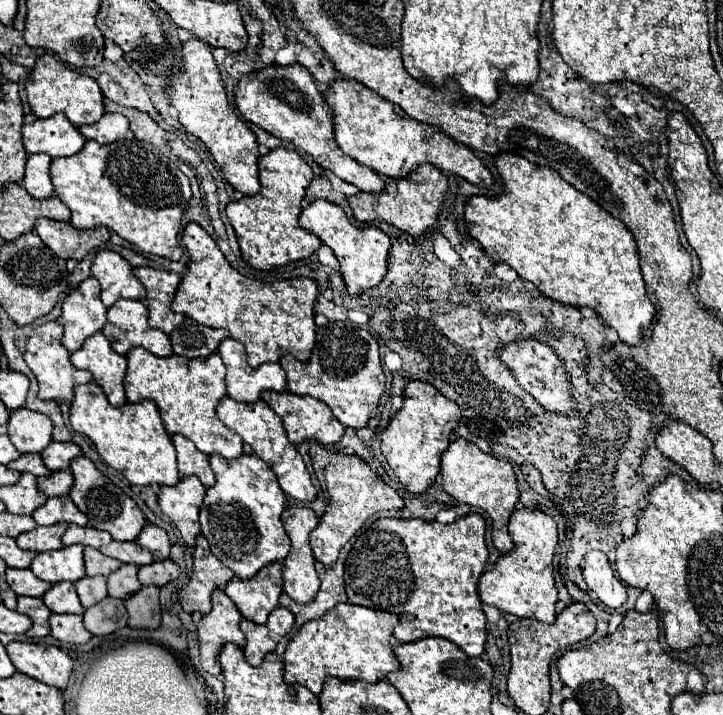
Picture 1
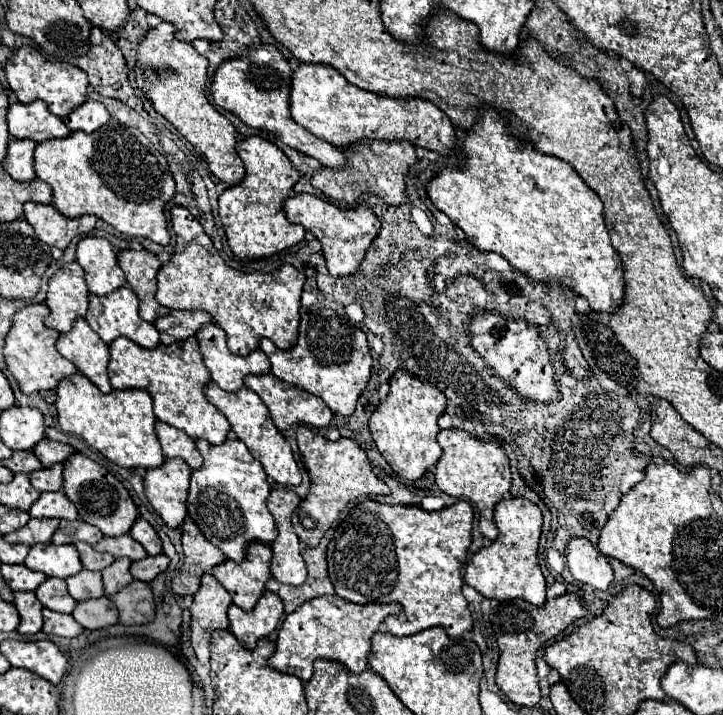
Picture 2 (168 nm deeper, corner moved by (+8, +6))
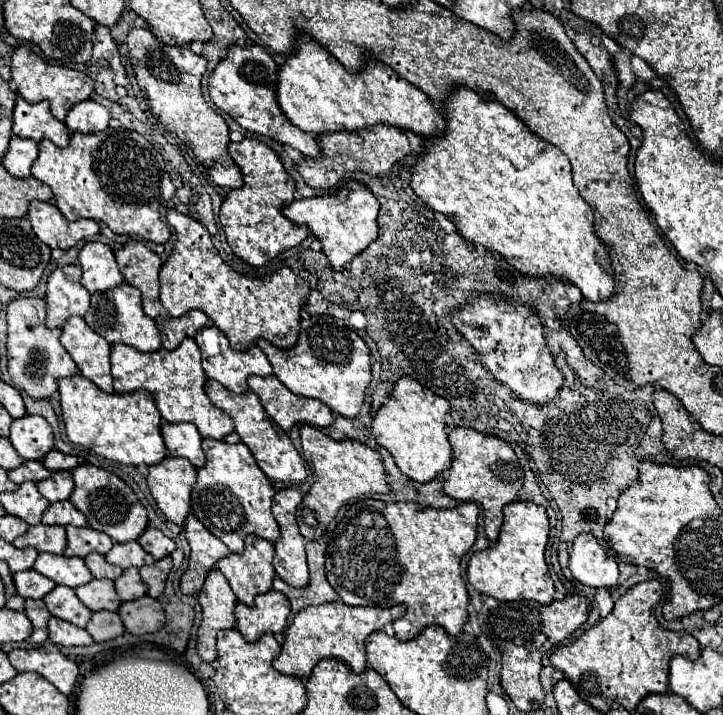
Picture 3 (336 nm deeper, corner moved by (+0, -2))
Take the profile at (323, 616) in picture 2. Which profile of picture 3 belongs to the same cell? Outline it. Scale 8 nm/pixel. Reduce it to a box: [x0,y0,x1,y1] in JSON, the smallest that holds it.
[274,600,406,678]

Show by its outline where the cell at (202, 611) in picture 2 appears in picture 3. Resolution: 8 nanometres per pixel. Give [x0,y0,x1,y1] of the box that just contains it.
[198,568,236,662]

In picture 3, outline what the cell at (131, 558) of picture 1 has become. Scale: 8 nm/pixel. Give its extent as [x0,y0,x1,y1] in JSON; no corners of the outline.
[106,540,154,570]

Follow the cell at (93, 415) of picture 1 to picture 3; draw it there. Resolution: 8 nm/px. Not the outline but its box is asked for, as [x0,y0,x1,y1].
[58,374,168,466]

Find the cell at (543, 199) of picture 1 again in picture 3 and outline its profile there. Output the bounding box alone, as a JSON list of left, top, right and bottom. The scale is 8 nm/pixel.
[410,86,614,300]

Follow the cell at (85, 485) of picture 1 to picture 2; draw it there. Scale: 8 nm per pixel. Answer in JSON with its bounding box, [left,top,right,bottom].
[64,452,138,536]

